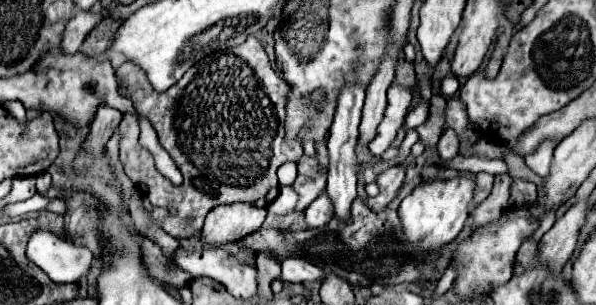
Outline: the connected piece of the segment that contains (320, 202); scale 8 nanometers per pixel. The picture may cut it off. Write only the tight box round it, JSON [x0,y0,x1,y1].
[304,193,332,229]

